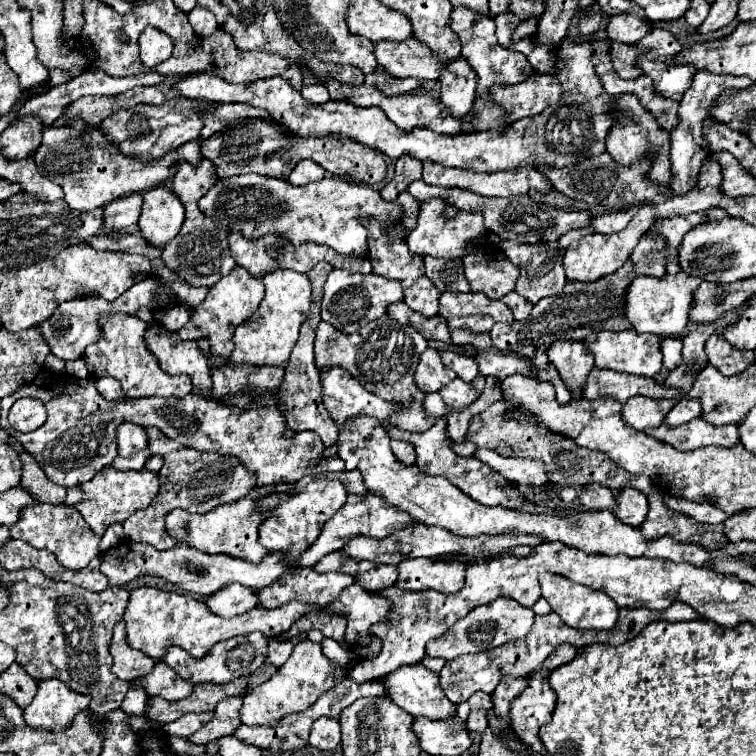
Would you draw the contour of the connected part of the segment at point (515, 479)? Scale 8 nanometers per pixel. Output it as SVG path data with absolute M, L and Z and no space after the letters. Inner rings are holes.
M478 449L476 459L504 475L510 483L514 485L546 485L548 477L544 471L544 465L536 459L512 459L512 457L502 457L492 449Z

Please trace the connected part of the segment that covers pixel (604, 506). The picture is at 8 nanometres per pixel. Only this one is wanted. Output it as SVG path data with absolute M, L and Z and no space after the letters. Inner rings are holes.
M596 483L582 489L580 501L586 509L594 509L594 511L614 511L616 509L614 493L608 487L600 487Z

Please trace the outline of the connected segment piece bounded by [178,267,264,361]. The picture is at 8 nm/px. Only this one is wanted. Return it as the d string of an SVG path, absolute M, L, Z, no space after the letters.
M234 267L230 271L230 275L222 277L214 287L210 287L208 297L204 299L204 303L198 305L198 309L192 313L190 323L186 323L178 335L182 339L200 339L200 337L208 337L210 339L210 347L216 355L226 355L226 359L230 361L230 353L232 353L232 335L234 335L234 327L238 327L242 321L246 321L256 307L260 305L260 299L264 297L264 283L254 279L246 269L242 267Z

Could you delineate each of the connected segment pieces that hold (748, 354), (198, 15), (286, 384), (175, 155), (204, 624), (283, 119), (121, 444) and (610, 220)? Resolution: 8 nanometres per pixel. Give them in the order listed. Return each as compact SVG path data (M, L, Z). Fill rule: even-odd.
M722 335L708 337L704 351L708 355L708 363L714 365L722 375L738 375L754 363L752 351L740 351L732 347L726 339L722 339Z
M194 7L190 13L188 13L188 19L190 19L190 25L194 27L194 33L198 37L208 37L212 35L216 29L218 29L218 23L214 19L214 15L202 7Z
M320 261L316 263L316 267L308 273L308 279L312 283L312 309L310 309L310 315L306 319L306 323L302 325L300 329L300 339L290 355L290 361L286 365L286 377L280 385L280 393L278 393L278 407L280 411L284 413L286 417L286 423L290 429L294 431L314 431L320 433L320 438L324 445L333 445L338 438L338 428L334 423L328 411L325 409L322 402L322 387L320 387L320 375L314 367L314 331L320 323L320 301L322 301L322 285L328 277L328 273L332 271L330 263L326 261ZM318 425L318 427L316 427Z
M44 127L42 137L42 145L32 159L44 177L64 189L64 201L76 211L92 211L122 195L152 189L156 183L162 185L172 177L174 171L170 171L170 167L176 161L188 161L196 165L202 159L200 139L184 143L154 163L140 163L136 159L124 157L96 127L90 127L88 131L76 131L70 127Z
M138 587L130 593L130 605L124 615L126 631L128 631L128 643L134 649L140 649L142 653L150 655L152 659L160 659L164 655L164 649L168 645L178 645L186 649L192 657L202 657L210 651L210 647L216 641L224 641L236 635L248 635L252 631L260 631L262 635L276 639L282 637L294 621L304 617L308 613L308 605L300 601L290 601L276 609L264 609L254 607L252 611L246 611L244 615L236 615L230 619L218 617L212 611L208 611L204 601L192 599L190 595L182 593L170 593L160 591L154 587Z
M590 3L588 7L582 7L574 13L568 33L562 39L562 43L554 49L556 51L556 65L554 65L554 77L560 79L562 85L562 99L556 107L548 107L544 109L540 115L536 117L524 117L520 121L514 121L512 127L506 133L464 133L464 135L436 135L434 131L428 131L424 127L416 127L410 133L408 131L400 131L386 115L380 107L356 107L354 103L348 101L328 101L328 103L308 103L296 89L292 89L288 85L288 81L280 79L280 77L272 77L272 79L264 79L264 81L254 81L254 83L226 83L224 79L216 77L216 75L188 75L184 77L180 83L176 83L176 89L184 95L184 97L192 97L192 99L200 99L200 101L240 101L258 109L268 111L268 115L272 115L272 119L276 123L284 123L284 127L288 127L292 133L298 135L346 135L352 141L358 141L366 147L378 149L382 153L386 153L392 159L398 159L404 153L414 155L420 161L430 161L430 163L440 163L442 167L462 167L462 169L472 169L478 173L496 173L496 171L506 171L506 169L520 169L520 167L538 167L538 165L548 165L548 167L558 167L556 157L558 155L566 155L572 157L582 155L582 157L596 157L606 153L606 135L608 131L620 123L620 119L624 119L624 115L618 111L616 105L616 97L608 95L600 83L600 77L594 71L594 63L592 63L592 35L598 31L600 27L600 19L602 19L602 11L598 7L598 3Z
M122 423L118 427L118 455L130 457L144 449L148 449L146 429L140 425L134 425L134 423Z
M626 209L626 211L616 211L616 213L596 213L596 219L592 219L590 227L596 231L596 233L618 233L622 231L630 219L632 219L632 209Z

